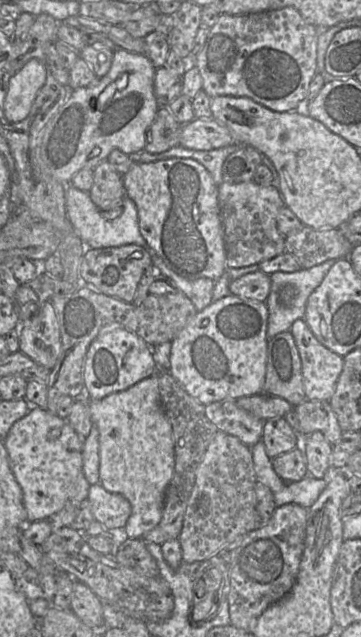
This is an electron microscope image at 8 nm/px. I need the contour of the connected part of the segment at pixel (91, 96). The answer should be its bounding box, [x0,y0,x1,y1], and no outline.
[41,49,160,184]

